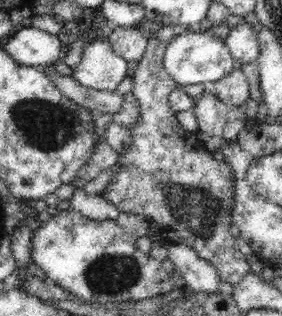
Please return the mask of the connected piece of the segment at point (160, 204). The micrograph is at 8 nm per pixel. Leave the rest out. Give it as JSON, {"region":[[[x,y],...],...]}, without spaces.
{"region":[[[173,24],[160,27],[152,33],[144,56],[139,60],[139,65],[132,77],[132,94],[140,103],[140,116],[132,126],[128,127],[132,136],[131,144],[125,151],[118,153],[118,161],[114,166],[117,168],[117,173],[103,188],[102,195],[110,204],[117,206],[119,212],[138,214],[151,225],[155,225],[164,237],[164,244],[185,245],[192,248],[200,255],[200,258],[217,269],[221,282],[236,286],[246,274],[251,272],[251,267],[246,256],[235,248],[235,238],[230,233],[230,224],[233,222],[231,208],[234,204],[232,165],[225,160],[214,159],[212,153],[206,150],[204,143],[196,137],[196,134],[184,130],[178,114],[168,106],[168,93],[178,88],[178,84],[164,67],[165,50],[172,40],[189,29],[191,28],[181,24]]]}

